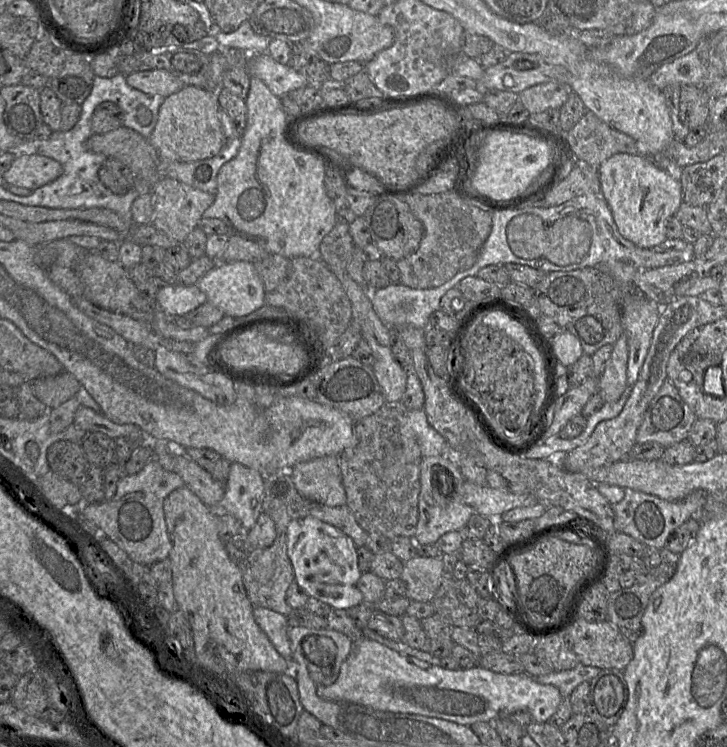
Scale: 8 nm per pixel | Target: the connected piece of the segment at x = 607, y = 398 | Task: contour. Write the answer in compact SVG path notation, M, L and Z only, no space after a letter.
M623 333L613 345L605 369L598 378L598 393L604 402L617 401L627 388L628 344Z

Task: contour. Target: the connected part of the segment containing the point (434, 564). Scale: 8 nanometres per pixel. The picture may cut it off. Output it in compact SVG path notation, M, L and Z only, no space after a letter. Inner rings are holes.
M441 557L414 558L403 563L400 579L407 589L411 601L432 602L444 576Z

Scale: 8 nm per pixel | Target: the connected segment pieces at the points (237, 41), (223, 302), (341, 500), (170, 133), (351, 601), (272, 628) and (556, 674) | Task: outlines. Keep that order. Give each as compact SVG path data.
M249 21L243 22L234 32L220 31L215 38L221 49L237 49L249 55L267 53L270 43L270 39L254 32Z
M217 262L196 284L207 296L207 302L220 309L226 316L240 317L248 315L265 303L266 290L253 263Z
M324 456L296 464L291 477L297 491L306 499L329 506L346 504L338 456Z
M184 86L165 97L157 123L148 138L159 157L160 178L173 162L193 162L212 158L226 145L226 136L219 119L217 90Z
M313 516L292 520L285 535L295 582L309 597L314 597L331 608L343 610L363 603L363 595L357 587L362 572L358 567L357 547L350 537Z
M253 607L253 615L256 623L268 636L277 652L291 663L292 652L288 637L287 616L263 607Z
M578 664L575 668L564 671L553 671L540 675L535 680L540 684L553 685L558 688L562 697L569 698L573 690L582 682L590 682L599 672L600 668Z

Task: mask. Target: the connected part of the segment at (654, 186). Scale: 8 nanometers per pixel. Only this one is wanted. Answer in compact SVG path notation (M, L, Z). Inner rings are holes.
M618 153L605 160L597 168L601 193L607 202L614 222L619 233L627 240L638 247L651 249L661 242L666 236L665 222L667 218L675 215L680 205L683 203L682 187L678 179L678 172L668 172L656 166L651 157Z

